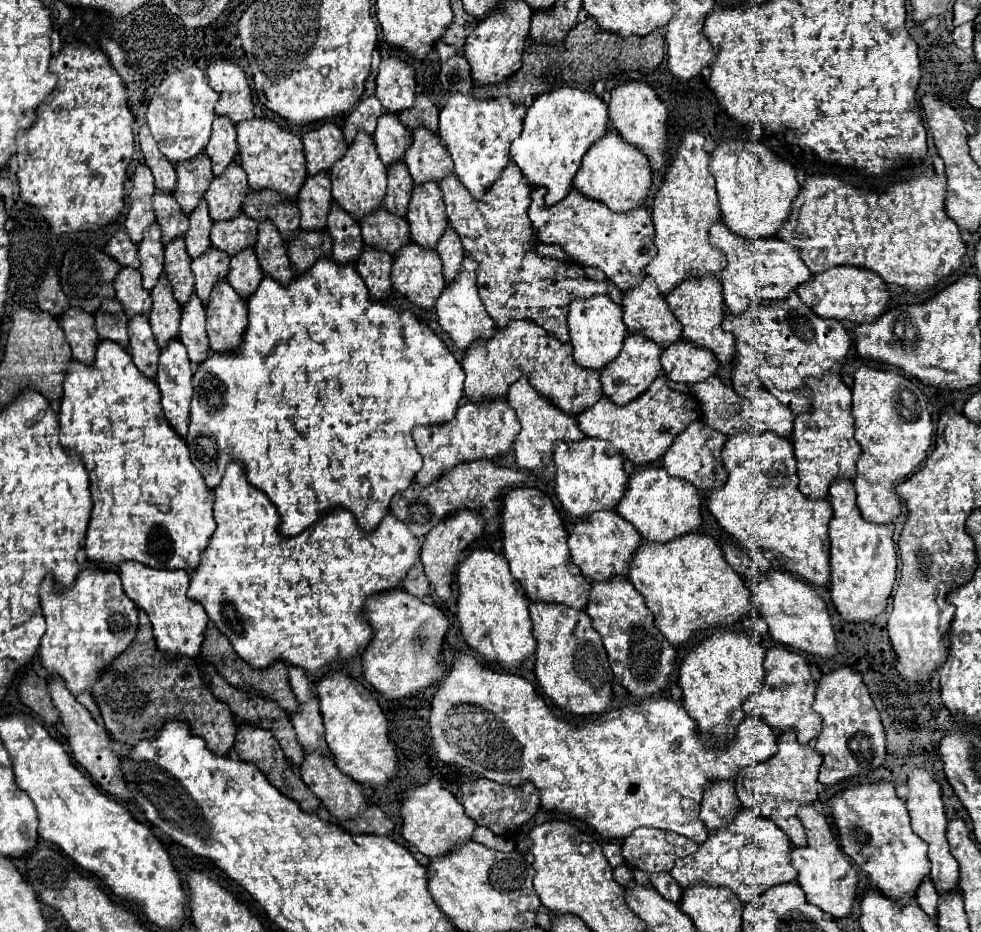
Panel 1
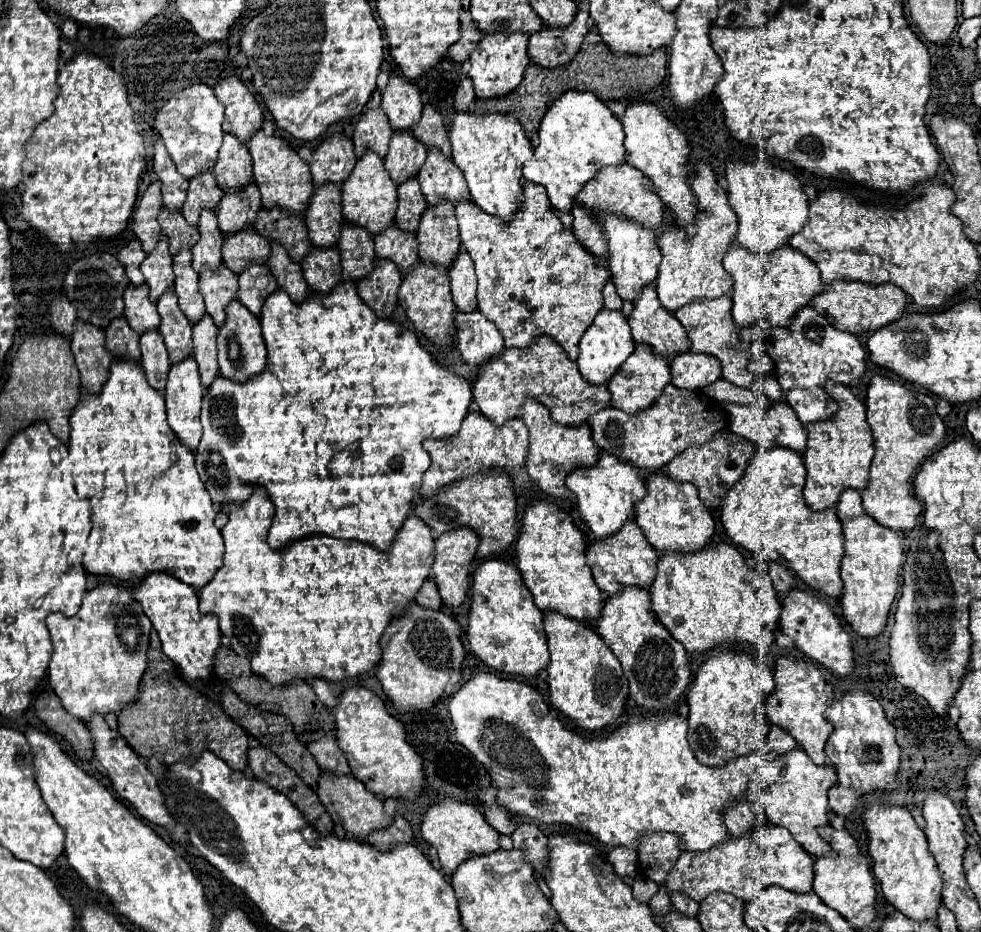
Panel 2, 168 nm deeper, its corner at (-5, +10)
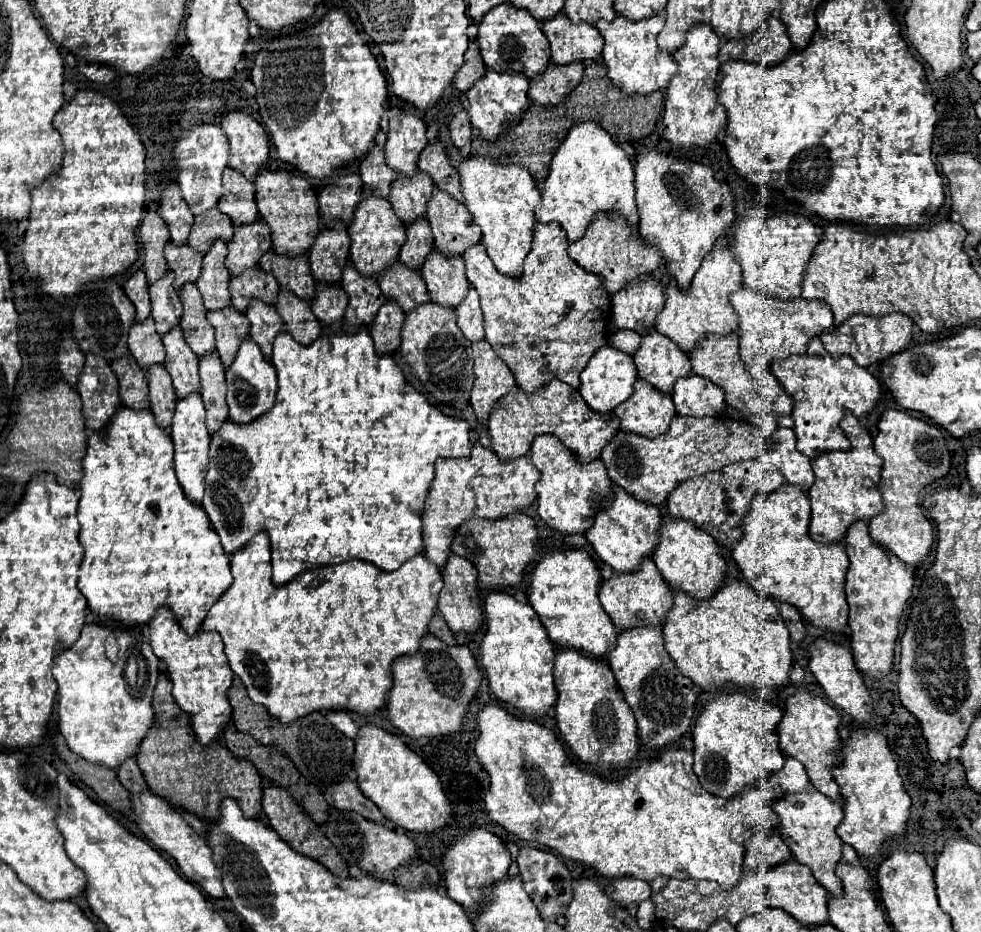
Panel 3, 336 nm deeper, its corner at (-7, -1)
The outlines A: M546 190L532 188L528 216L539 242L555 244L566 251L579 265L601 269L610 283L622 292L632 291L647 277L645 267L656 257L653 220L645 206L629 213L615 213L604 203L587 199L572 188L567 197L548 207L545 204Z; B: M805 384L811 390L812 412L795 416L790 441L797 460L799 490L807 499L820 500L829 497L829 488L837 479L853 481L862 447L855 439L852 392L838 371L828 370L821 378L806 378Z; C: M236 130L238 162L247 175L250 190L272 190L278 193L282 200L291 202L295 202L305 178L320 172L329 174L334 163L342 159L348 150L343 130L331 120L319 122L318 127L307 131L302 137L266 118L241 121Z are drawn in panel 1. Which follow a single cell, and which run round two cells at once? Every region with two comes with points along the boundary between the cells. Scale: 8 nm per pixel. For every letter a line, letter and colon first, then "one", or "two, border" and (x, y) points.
A: one
B: one
C: two, border (301, 137), (306, 172), (309, 175)

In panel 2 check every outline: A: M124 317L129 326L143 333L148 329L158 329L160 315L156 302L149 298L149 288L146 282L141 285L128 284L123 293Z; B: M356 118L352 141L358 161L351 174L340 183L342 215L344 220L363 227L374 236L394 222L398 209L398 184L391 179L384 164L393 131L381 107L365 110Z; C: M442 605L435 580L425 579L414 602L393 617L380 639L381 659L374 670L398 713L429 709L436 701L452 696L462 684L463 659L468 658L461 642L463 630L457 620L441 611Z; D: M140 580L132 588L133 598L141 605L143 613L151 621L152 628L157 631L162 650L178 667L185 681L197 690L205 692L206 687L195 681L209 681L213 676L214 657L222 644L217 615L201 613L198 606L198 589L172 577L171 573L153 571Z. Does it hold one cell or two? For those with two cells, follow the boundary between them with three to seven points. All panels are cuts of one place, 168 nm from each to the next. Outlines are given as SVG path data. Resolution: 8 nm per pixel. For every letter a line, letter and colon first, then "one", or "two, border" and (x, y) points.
A: one
B: two, border (358, 157), (366, 148), (370, 148), (383, 158)
C: two, border (413, 602), (424, 607), (440, 610)
D: one

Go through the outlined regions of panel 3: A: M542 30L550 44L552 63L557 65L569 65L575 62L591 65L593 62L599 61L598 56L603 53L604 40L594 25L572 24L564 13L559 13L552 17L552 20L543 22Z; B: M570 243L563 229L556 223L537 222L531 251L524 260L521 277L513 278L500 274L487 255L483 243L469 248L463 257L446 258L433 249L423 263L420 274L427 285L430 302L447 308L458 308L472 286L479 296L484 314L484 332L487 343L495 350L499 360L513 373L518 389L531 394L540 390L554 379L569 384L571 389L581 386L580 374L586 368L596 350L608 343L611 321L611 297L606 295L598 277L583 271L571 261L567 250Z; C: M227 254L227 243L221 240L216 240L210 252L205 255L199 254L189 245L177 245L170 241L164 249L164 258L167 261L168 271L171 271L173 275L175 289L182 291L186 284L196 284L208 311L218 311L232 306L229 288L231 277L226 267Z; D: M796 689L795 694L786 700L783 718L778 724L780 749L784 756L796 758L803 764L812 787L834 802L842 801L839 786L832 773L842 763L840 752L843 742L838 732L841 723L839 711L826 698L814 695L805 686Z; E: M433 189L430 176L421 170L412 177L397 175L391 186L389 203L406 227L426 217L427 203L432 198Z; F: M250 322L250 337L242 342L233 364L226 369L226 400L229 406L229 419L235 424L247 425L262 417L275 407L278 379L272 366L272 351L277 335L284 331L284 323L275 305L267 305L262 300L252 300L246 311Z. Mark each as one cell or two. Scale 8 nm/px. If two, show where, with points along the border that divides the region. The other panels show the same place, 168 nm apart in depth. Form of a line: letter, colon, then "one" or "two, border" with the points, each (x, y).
A: one
B: two, border (463, 257), (466, 279), (470, 286)
C: two, border (203, 255), (200, 269), (196, 283)
D: one
E: one
F: two, border (249, 337), (256, 343), (260, 352), (270, 362)

